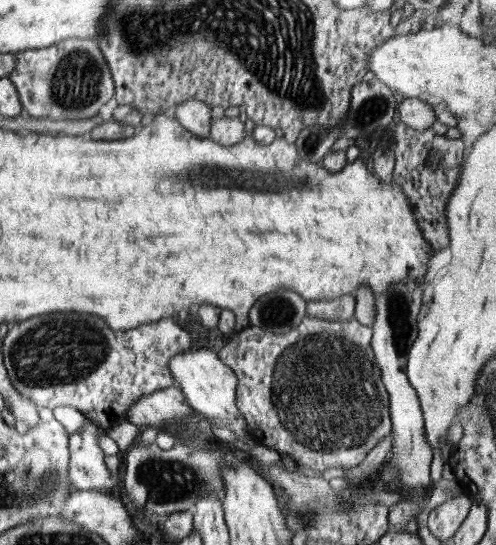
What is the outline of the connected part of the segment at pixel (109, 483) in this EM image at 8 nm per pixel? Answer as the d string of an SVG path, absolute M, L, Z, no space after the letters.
M87 418L81 431L70 434L67 480L72 489L112 493L118 486L119 480L113 479L104 462L105 454L100 450L98 439L100 434L106 432Z

